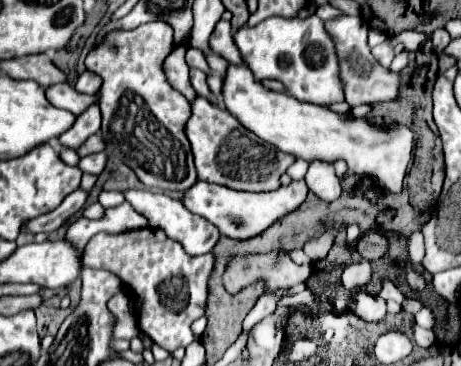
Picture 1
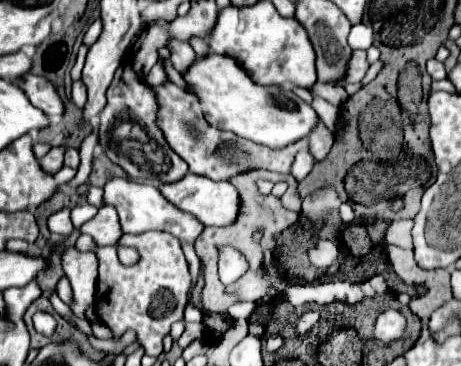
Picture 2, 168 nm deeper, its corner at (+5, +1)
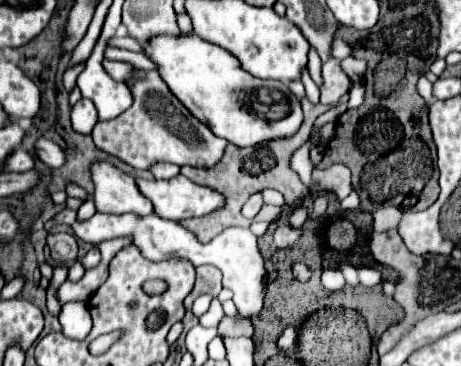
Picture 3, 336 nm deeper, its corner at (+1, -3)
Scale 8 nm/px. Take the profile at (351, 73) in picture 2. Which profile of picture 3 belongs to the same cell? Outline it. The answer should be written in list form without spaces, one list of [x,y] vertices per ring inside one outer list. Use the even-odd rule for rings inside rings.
[[[328,59],[322,65],[322,85],[320,85],[320,103],[334,105],[348,91],[348,75],[340,69],[338,59]]]

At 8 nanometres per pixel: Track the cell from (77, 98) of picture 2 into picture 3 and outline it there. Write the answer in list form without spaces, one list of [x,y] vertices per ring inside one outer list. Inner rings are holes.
[[[80,99],[74,109],[72,109],[72,129],[82,133],[82,135],[90,135],[94,125],[98,123],[98,115],[96,115],[96,107],[90,99]]]

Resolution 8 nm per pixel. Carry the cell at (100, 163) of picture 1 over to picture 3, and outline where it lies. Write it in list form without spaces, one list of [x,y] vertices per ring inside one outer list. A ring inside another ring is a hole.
[[[44,137],[36,141],[36,157],[46,167],[60,167],[60,163],[64,163],[64,151],[60,151],[56,143],[50,143],[50,139],[44,139]]]

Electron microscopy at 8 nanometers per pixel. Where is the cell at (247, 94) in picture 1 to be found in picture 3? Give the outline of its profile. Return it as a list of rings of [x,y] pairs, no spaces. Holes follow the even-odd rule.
[[[194,33],[156,35],[144,49],[168,89],[192,117],[210,127],[216,137],[222,137],[236,147],[252,147],[268,139],[294,135],[300,127],[302,107],[288,85],[250,75],[240,67],[240,61],[234,55],[198,39]]]

